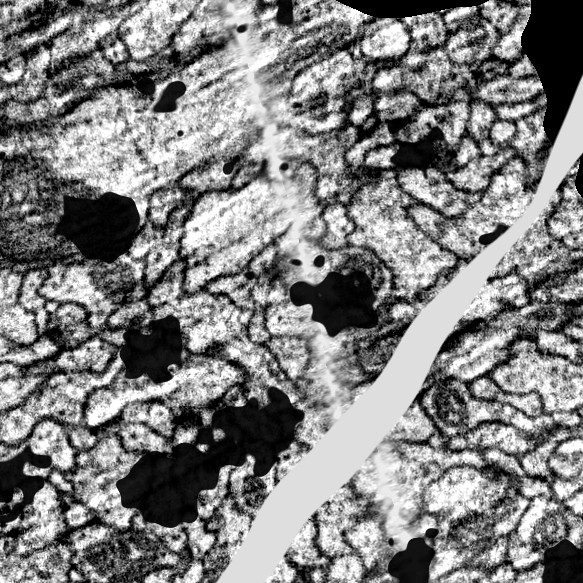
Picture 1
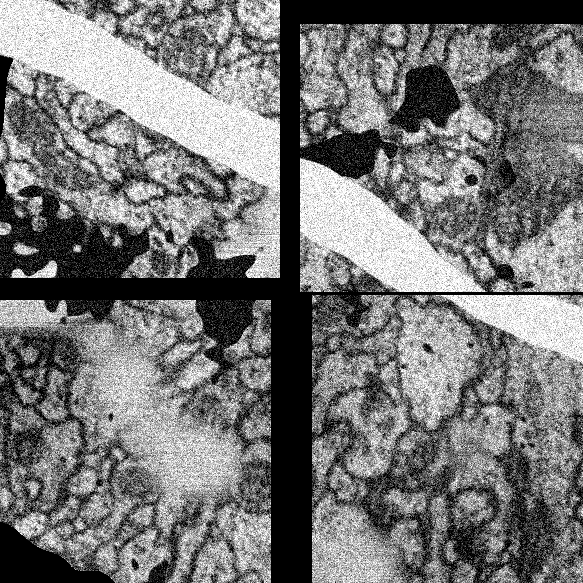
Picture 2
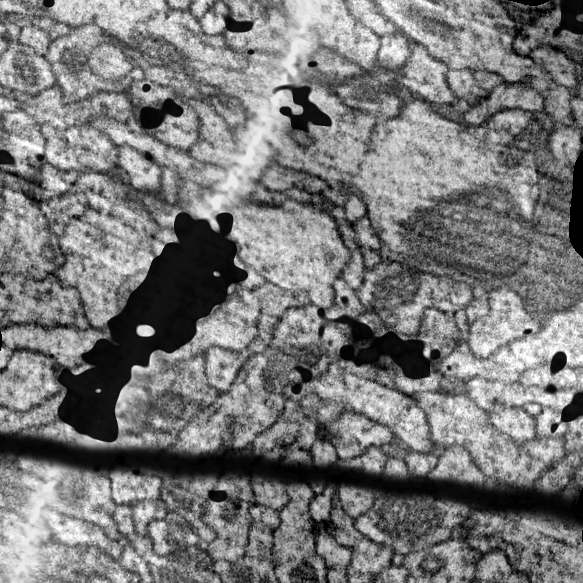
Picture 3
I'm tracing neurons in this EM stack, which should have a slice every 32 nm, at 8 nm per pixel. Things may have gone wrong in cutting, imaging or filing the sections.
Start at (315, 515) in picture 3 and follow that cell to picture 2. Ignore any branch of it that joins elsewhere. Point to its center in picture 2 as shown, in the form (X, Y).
(136, 191)

